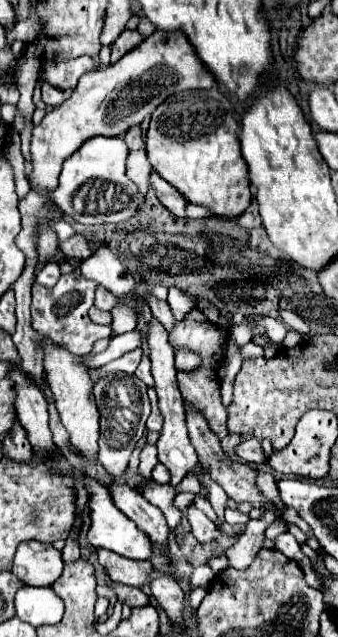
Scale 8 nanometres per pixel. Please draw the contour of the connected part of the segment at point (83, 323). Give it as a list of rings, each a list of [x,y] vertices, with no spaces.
[[[76,266],[70,274],[62,274],[52,288],[46,288],[36,282],[32,286],[32,304],[30,304],[32,330],[36,330],[38,334],[42,334],[46,340],[54,344],[60,344],[70,354],[76,354],[76,356],[88,354],[96,340],[110,338],[112,334],[110,326],[98,326],[88,316],[88,310],[94,304],[96,288],[98,288],[98,282],[84,278],[80,272],[80,266]]]

